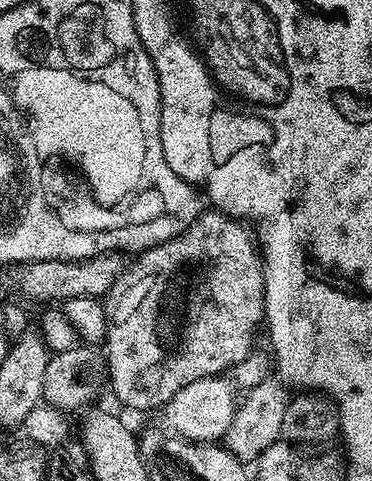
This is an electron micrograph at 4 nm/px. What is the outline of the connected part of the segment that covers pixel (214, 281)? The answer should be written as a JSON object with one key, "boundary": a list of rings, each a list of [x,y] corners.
{"boundary":[[[207,209],[203,214],[197,216],[195,223],[189,225],[176,239],[170,239],[167,243],[156,247],[150,247],[136,259],[139,260],[132,267],[130,264],[117,277],[117,281],[101,299],[107,322],[105,358],[110,390],[111,387],[115,390],[116,397],[125,406],[132,407],[135,411],[147,411],[150,407],[162,408],[178,391],[185,389],[185,385],[190,385],[192,381],[201,381],[210,375],[222,376],[226,372],[223,371],[226,367],[227,370],[233,369],[236,364],[245,361],[245,357],[251,354],[256,346],[255,334],[258,331],[260,334],[265,323],[263,318],[263,257],[256,232],[246,222],[233,219],[231,216],[223,214],[222,211]]]}

